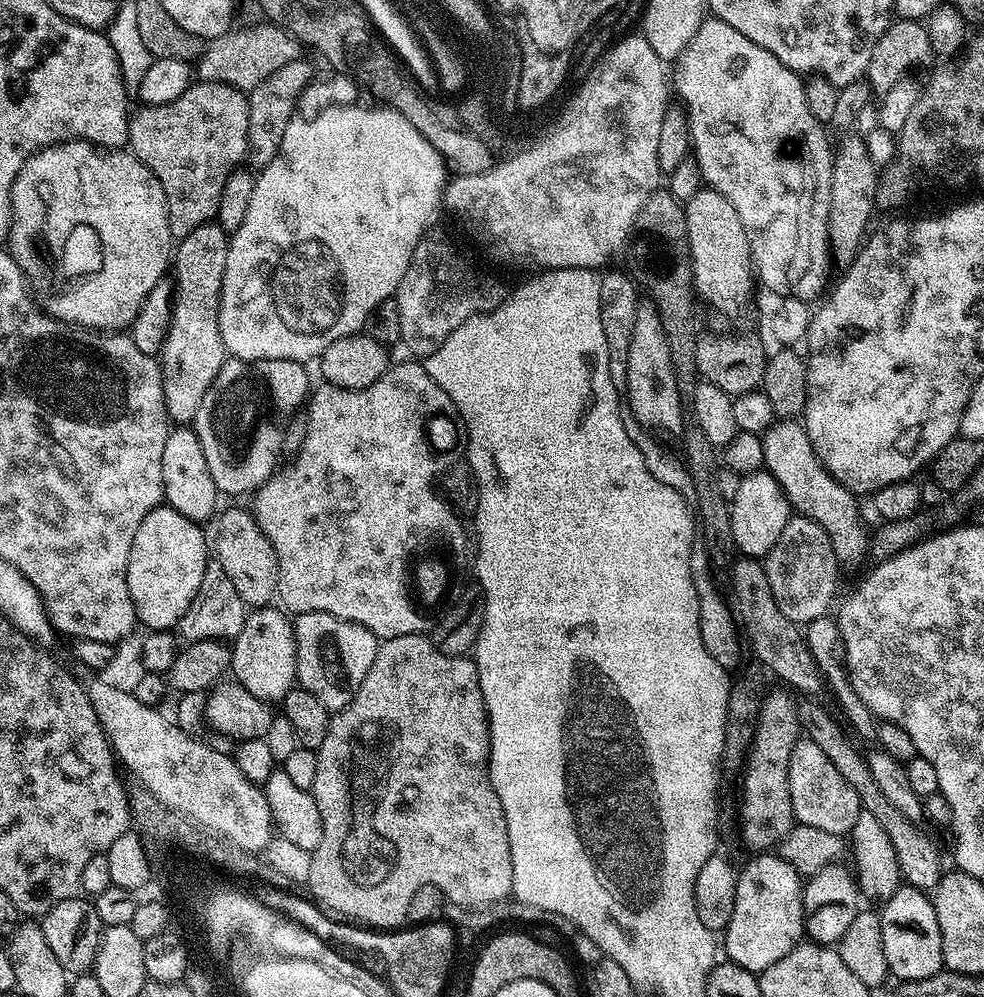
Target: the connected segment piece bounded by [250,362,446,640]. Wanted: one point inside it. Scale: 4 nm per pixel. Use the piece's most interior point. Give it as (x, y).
(328, 516)

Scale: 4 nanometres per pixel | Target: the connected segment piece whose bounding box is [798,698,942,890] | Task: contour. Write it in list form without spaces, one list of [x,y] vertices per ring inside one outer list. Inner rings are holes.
[[[808,698],[803,703],[798,708],[801,729],[806,733],[807,739],[813,740],[818,746],[818,750],[822,750],[822,754],[826,754],[826,758],[830,758],[834,770],[838,770],[838,774],[842,774],[848,787],[853,788],[858,794],[861,808],[874,814],[874,817],[878,818],[879,825],[886,830],[886,835],[890,838],[890,843],[894,846],[894,852],[897,855],[903,883],[913,888],[935,889],[942,875],[940,852],[936,849],[935,842],[926,833],[919,832],[916,829],[919,827],[913,821],[906,819],[898,810],[894,810],[894,806],[890,806],[886,794],[882,794],[882,790],[878,790],[878,782],[874,782],[874,774],[870,774],[870,766],[865,753],[863,751],[860,753],[848,741],[847,734],[840,729],[839,724],[820,705],[816,704],[818,702],[815,699]]]

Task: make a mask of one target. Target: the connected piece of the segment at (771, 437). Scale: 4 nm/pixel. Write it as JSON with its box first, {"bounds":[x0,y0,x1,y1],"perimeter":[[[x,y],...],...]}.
{"bounds":[762,419,870,565],"perimeter":[[[777,419],[762,433],[762,454],[764,468],[776,479],[789,505],[826,530],[826,538],[830,538],[830,546],[834,546],[837,565],[862,563],[864,555],[867,557],[870,552],[870,528],[868,532],[864,525],[857,493],[836,481],[824,468],[803,423],[795,419]]]}

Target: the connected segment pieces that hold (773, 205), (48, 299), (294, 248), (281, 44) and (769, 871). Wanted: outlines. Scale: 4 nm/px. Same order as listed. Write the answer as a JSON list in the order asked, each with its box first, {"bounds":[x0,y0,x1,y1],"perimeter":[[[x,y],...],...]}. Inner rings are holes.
[{"bounds":[670,18,834,302],"perimeter":[[[706,18],[701,22],[700,29],[694,34],[694,38],[690,38],[686,50],[682,50],[682,54],[674,62],[673,68],[676,69],[671,69],[670,84],[675,95],[676,92],[680,95],[681,101],[679,100],[679,103],[685,114],[688,115],[688,138],[691,155],[701,172],[703,183],[707,187],[713,188],[718,194],[722,194],[722,198],[726,198],[730,202],[730,206],[734,206],[734,210],[738,210],[738,219],[742,222],[746,232],[748,245],[752,251],[752,267],[759,283],[761,280],[760,284],[765,289],[776,291],[780,295],[807,302],[814,301],[815,296],[820,291],[823,293],[829,283],[828,215],[830,214],[834,148],[831,143],[828,145],[829,133],[826,131],[825,125],[819,124],[814,118],[814,114],[810,114],[810,106],[806,106],[804,80],[797,73],[791,72],[782,62],[778,62],[778,58],[774,58],[774,54],[770,54],[770,50],[762,50],[762,46],[750,42],[750,38],[746,38],[746,34],[738,34],[738,30],[734,30],[734,26],[726,26],[726,22],[715,18]]]},{"bounds":[12,140,174,330],"perimeter":[[[63,140],[61,144],[51,144],[45,148],[39,148],[34,155],[24,160],[23,166],[18,170],[18,174],[12,183],[12,218],[20,218],[20,192],[30,192],[32,186],[28,180],[40,178],[38,180],[38,188],[48,190],[50,186],[54,186],[52,182],[46,180],[60,180],[64,178],[66,186],[72,186],[72,194],[78,194],[78,202],[82,202],[82,214],[86,214],[88,222],[98,230],[86,230],[86,226],[78,226],[74,230],[74,234],[64,234],[64,238],[76,238],[76,244],[72,246],[40,246],[40,262],[36,262],[34,266],[22,266],[20,269],[24,272],[27,283],[30,285],[31,291],[34,293],[35,299],[38,301],[39,307],[43,308],[49,316],[53,316],[56,320],[65,320],[68,324],[79,324],[81,328],[94,328],[97,330],[124,330],[131,325],[133,318],[138,314],[138,310],[143,306],[145,298],[150,294],[150,290],[154,290],[154,286],[159,280],[165,279],[166,273],[170,268],[170,257],[174,252],[174,237],[168,229],[168,203],[164,197],[162,186],[158,182],[158,178],[154,178],[152,171],[139,160],[137,156],[133,156],[128,150],[113,150],[110,148],[102,148],[92,144],[88,140]]]},{"bounds":[216,106,438,362],"perimeter":[[[359,106],[349,107],[333,107],[325,108],[317,116],[312,119],[293,119],[286,126],[282,140],[277,146],[274,158],[269,164],[259,169],[258,175],[255,177],[252,185],[252,193],[250,194],[250,204],[246,206],[246,216],[242,218],[242,226],[238,226],[231,232],[228,238],[228,248],[225,254],[224,273],[220,282],[220,295],[216,305],[216,325],[220,328],[221,342],[224,343],[225,353],[229,357],[237,360],[295,360],[297,362],[315,361],[326,350],[326,346],[330,346],[330,342],[338,342],[338,338],[346,338],[347,336],[355,336],[361,331],[360,328],[368,320],[368,315],[379,306],[383,300],[391,301],[396,295],[396,287],[402,282],[402,278],[406,274],[406,270],[412,261],[412,251],[416,245],[420,243],[424,232],[428,228],[428,223],[432,220],[432,215],[436,212],[436,204],[438,208],[438,184],[436,188],[436,164],[438,168],[438,157],[434,146],[430,146],[430,142],[426,142],[426,138],[422,134],[418,134],[418,130],[414,130],[414,126],[410,126],[410,122],[406,122],[406,118],[402,118],[402,114],[393,112],[392,109],[383,106],[372,106],[376,108],[358,108]]]},{"bounds":[195,23,302,90],"perimeter":[[[261,23],[254,28],[237,27],[216,37],[200,53],[199,60],[195,61],[195,75],[200,80],[219,80],[222,84],[231,84],[241,90],[251,90],[267,75],[273,74],[276,67],[301,59],[302,44],[299,40],[275,24]]]},{"bounds":[722,854,805,974],"perimeter":[[[760,854],[744,869],[739,869],[736,877],[736,897],[730,922],[722,932],[722,952],[731,963],[742,966],[757,974],[766,971],[778,958],[786,958],[790,950],[805,939],[804,931],[804,884],[799,872],[794,870],[779,854]]]}]

